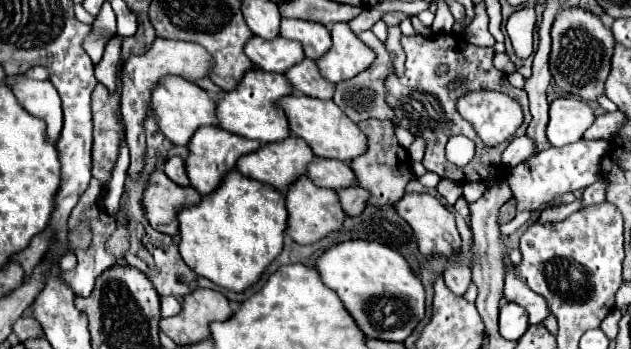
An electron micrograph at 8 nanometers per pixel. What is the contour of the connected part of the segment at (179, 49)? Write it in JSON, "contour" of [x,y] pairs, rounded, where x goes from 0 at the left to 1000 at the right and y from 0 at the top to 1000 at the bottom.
{"contour":[[[247,106],[241,135],[228,158],[209,158],[197,181],[197,203],[193,203],[193,307],[190,312],[193,312],[193,341],[197,341],[197,358],[200,358],[200,410],[203,410],[203,427],[206,427],[206,484],[203,484],[206,507],[219,507],[222,490],[228,484],[228,415],[231,415],[228,347],[235,335],[231,307],[235,307],[235,278],[241,272],[241,255],[263,215],[282,215],[282,221],[298,226],[298,232],[330,221],[336,181],[339,175],[336,175],[333,152],[323,135],[317,135],[311,123],[269,117],[269,112],[257,112],[257,106]]]}

